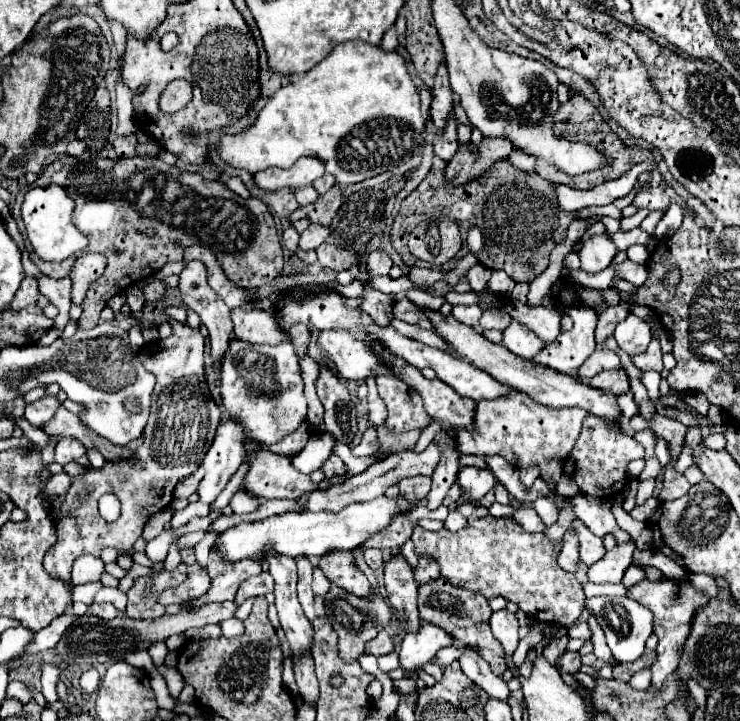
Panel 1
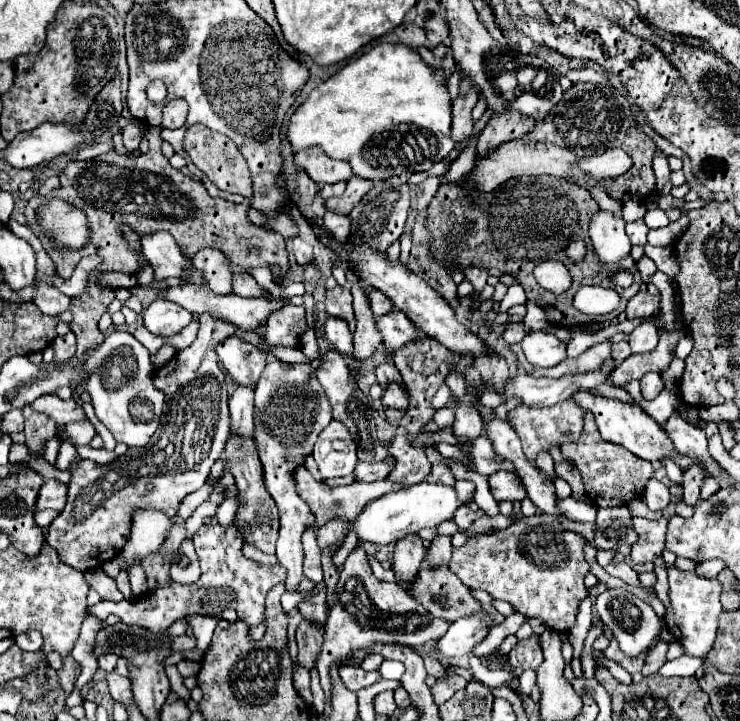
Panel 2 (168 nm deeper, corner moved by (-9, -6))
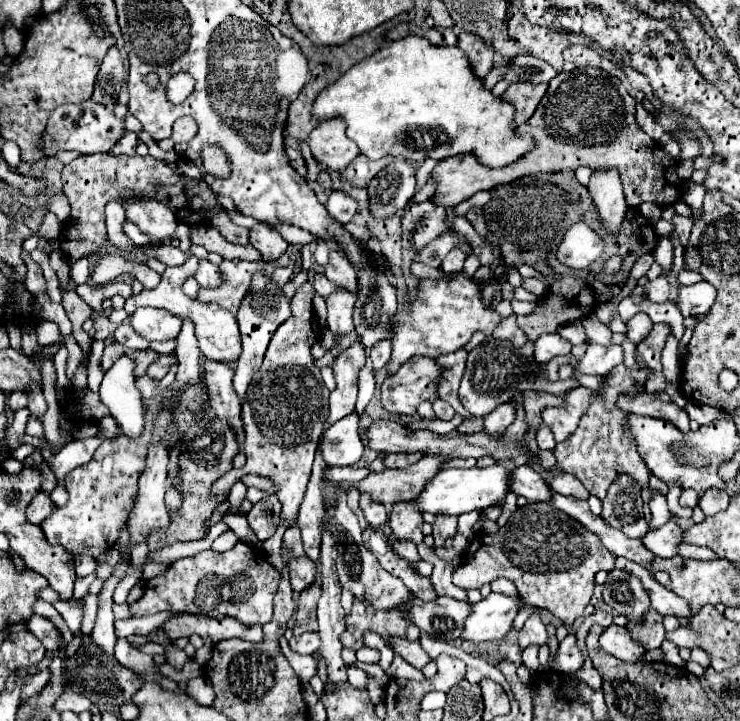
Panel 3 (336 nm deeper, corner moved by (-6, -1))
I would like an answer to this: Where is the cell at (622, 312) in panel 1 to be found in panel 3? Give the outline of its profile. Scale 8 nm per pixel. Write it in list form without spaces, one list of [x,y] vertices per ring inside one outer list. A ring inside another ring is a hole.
[[[660,275],[658,279],[654,279],[654,281],[648,281],[646,285],[644,285],[644,297],[648,299],[648,301],[652,301],[652,303],[664,303],[666,299],[668,299],[668,281],[666,281],[666,277],[664,275]]]

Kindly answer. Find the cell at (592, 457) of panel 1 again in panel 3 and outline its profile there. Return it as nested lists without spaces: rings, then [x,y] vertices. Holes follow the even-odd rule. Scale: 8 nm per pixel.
[[[624,365],[614,367],[608,373],[606,385],[602,389],[598,389],[598,397],[594,399],[590,409],[580,417],[578,429],[566,441],[562,441],[554,447],[554,455],[556,455],[558,463],[552,471],[574,475],[590,491],[590,495],[596,495],[598,499],[604,499],[604,495],[608,493],[608,487],[616,479],[620,479],[620,475],[628,475],[634,479],[634,483],[648,487],[650,473],[644,467],[644,461],[640,459],[640,455],[636,451],[634,439],[630,439],[626,435],[626,413],[614,407],[614,399],[618,393],[624,393],[624,391],[638,393],[634,387],[634,381],[644,385],[646,369],[632,371],[632,369],[626,369]]]

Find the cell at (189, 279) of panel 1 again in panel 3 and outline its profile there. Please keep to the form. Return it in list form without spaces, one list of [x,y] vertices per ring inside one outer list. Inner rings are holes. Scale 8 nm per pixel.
[[[138,199],[138,201],[128,201],[124,205],[126,209],[126,217],[146,235],[150,235],[150,243],[152,247],[158,247],[166,241],[166,237],[174,235],[176,231],[176,217],[174,213],[158,203],[158,201],[146,201],[146,199]]]

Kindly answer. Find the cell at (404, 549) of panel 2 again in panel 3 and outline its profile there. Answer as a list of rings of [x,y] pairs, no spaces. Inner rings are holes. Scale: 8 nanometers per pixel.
[[[400,501],[392,507],[390,527],[398,541],[410,541],[414,545],[422,543],[422,523],[422,513],[410,501]]]

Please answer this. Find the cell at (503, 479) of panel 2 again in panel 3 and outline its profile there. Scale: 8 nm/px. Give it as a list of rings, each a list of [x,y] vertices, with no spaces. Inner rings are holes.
[[[520,465],[512,471],[510,491],[516,495],[524,495],[528,501],[548,501],[552,495],[542,477],[528,465]]]

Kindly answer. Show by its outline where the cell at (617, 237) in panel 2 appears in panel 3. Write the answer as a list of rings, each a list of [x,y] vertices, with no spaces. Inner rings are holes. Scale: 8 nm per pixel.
[[[594,171],[588,191],[598,209],[602,229],[610,235],[618,235],[628,211],[618,171]]]

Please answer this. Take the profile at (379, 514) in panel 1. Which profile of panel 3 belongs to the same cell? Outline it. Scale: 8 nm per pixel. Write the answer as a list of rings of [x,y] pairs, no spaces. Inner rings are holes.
[[[492,465],[486,469],[440,469],[436,477],[432,477],[424,489],[420,491],[420,495],[412,501],[422,513],[434,513],[434,515],[462,515],[466,511],[478,511],[478,509],[486,509],[498,501],[502,501],[508,493],[508,479],[510,479],[510,471],[500,467],[500,465]]]

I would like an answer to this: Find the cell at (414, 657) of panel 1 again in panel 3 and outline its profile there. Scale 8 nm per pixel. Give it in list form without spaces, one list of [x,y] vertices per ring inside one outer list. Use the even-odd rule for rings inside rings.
[[[490,593],[478,603],[472,603],[468,619],[464,619],[462,641],[482,643],[482,641],[500,641],[510,629],[518,613],[514,599],[502,593]]]

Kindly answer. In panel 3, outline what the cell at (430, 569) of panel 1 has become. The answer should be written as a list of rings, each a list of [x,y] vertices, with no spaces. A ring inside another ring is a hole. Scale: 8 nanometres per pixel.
[[[438,515],[434,521],[434,547],[444,547],[444,541],[452,535],[456,535],[458,529],[458,517],[448,517],[448,515]]]

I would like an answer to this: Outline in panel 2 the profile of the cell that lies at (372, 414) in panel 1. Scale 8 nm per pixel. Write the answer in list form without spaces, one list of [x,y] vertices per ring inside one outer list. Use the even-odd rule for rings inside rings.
[[[389,382],[385,392],[383,392],[383,410],[385,410],[385,416],[387,420],[401,420],[403,414],[407,412],[407,406],[409,406],[409,392],[407,388],[403,388],[403,384],[399,382]]]

